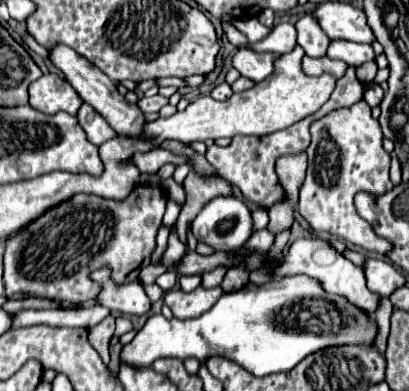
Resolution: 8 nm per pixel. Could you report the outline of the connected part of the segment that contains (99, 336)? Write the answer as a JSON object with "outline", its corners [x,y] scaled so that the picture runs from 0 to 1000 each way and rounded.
{"outline":[[[267,806],[218,841],[218,877],[242,898],[252,928],[267,928],[267,872],[281,847],[281,811]]]}

